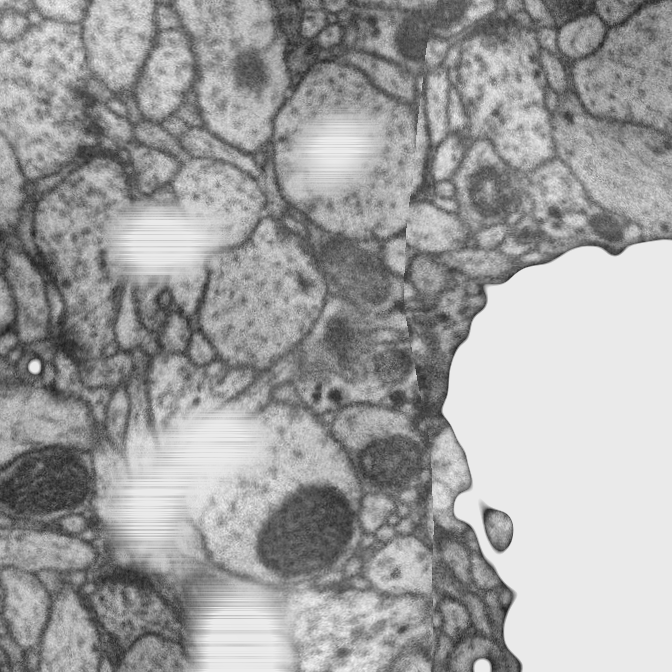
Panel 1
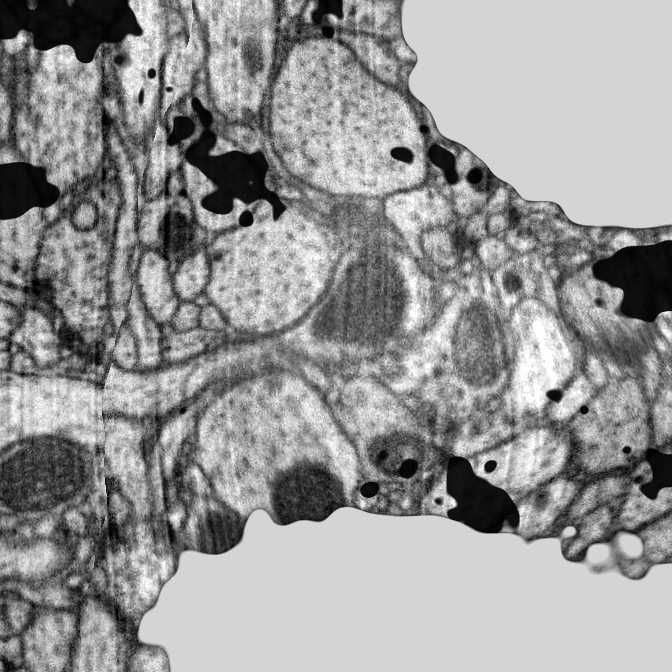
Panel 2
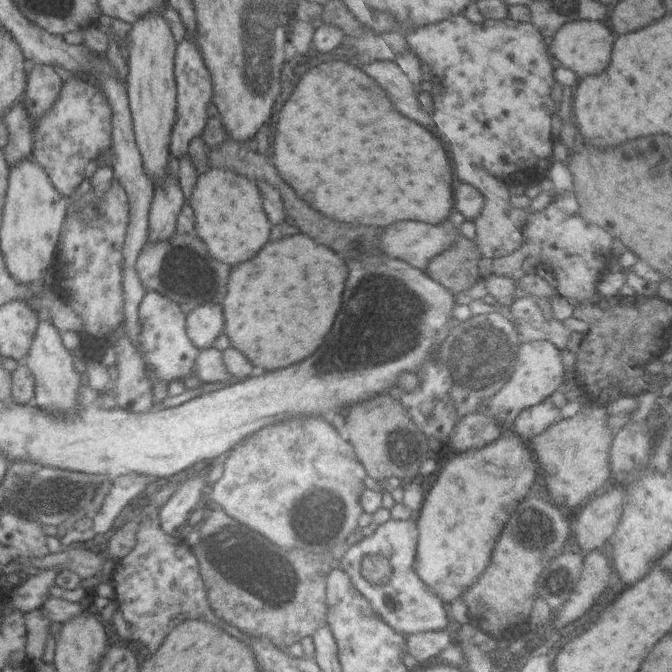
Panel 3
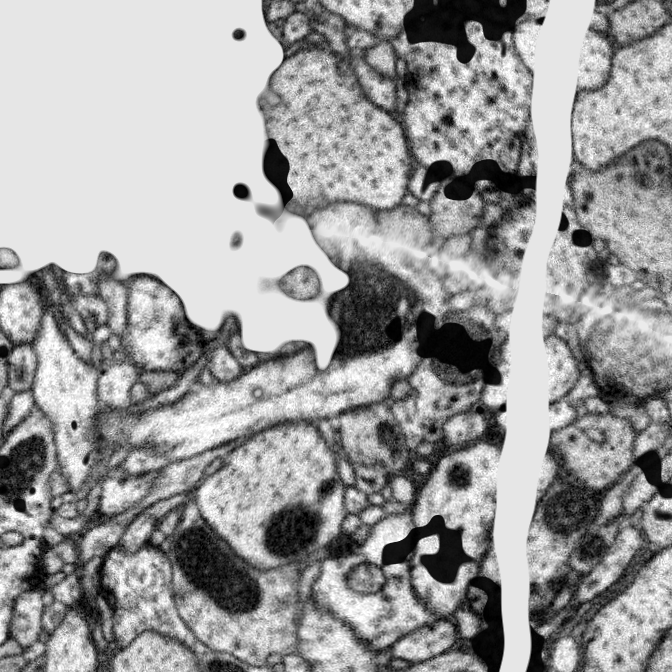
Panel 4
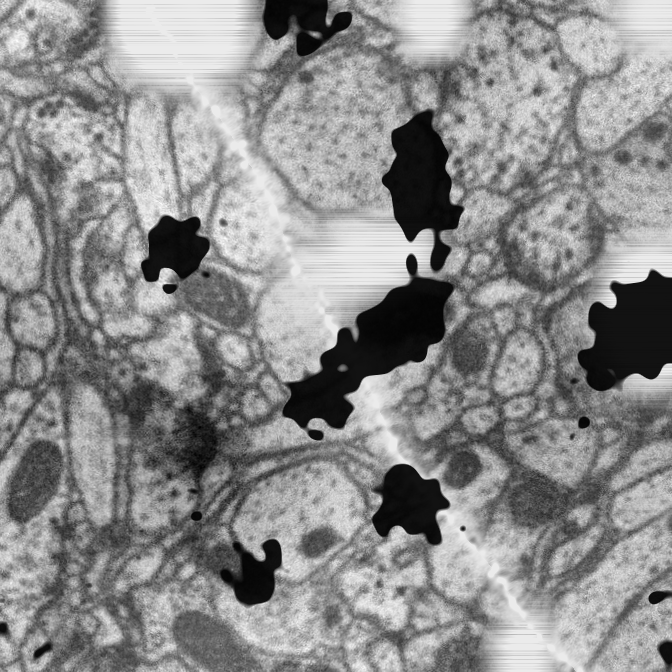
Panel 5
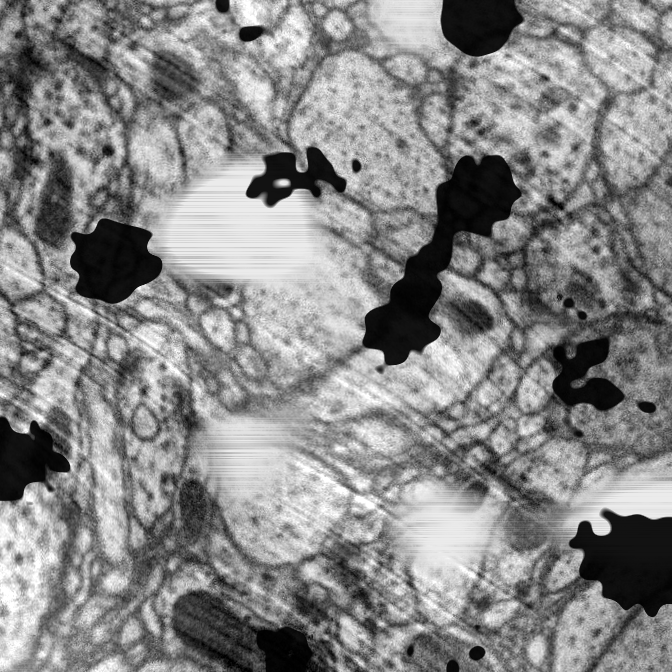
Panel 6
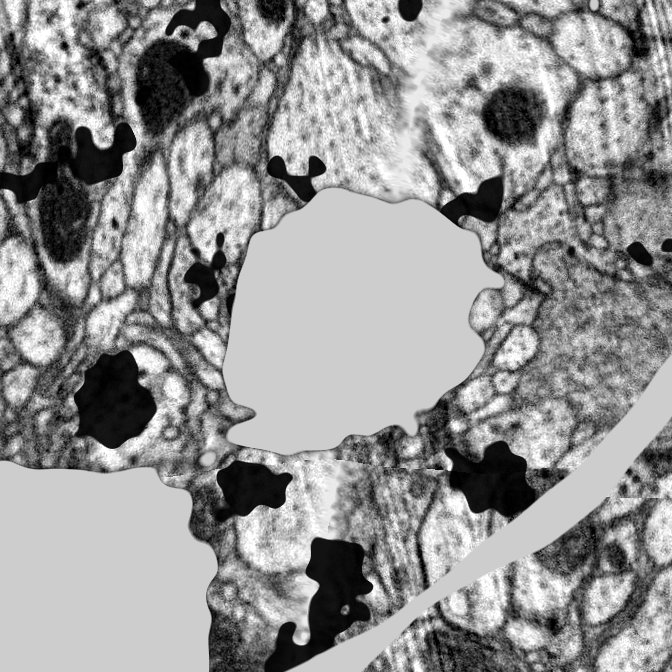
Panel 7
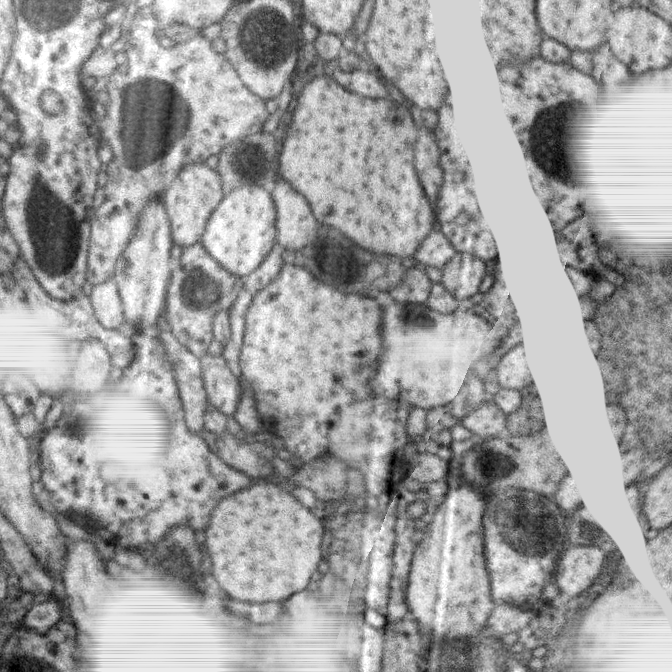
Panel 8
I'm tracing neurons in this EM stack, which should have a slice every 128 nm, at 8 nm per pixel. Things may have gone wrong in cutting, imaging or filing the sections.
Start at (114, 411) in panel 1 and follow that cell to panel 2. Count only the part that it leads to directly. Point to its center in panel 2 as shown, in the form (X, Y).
(124, 352)

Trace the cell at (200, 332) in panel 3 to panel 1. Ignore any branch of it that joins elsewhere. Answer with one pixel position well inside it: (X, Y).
(187, 277)

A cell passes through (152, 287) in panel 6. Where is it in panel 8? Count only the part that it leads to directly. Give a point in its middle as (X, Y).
(91, 373)

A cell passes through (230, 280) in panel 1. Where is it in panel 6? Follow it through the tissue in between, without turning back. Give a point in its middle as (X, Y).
(312, 298)

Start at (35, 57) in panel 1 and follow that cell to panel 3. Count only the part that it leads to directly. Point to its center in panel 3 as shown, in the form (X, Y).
(68, 141)

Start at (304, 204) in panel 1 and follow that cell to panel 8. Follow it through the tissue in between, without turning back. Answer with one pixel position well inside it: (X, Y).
(354, 160)

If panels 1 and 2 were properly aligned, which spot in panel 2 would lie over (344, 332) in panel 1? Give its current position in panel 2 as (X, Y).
(364, 300)

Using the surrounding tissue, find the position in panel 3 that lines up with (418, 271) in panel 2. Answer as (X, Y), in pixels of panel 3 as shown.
(425, 297)

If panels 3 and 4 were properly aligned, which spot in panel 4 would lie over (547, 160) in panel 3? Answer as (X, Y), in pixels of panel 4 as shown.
(511, 158)

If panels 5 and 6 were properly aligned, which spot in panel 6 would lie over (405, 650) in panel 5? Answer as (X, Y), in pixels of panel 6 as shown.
(379, 650)

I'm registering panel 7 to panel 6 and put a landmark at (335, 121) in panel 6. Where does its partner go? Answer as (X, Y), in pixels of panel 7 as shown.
(306, 120)

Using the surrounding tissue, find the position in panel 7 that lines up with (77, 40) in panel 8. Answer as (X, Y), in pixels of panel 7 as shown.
(103, 4)

